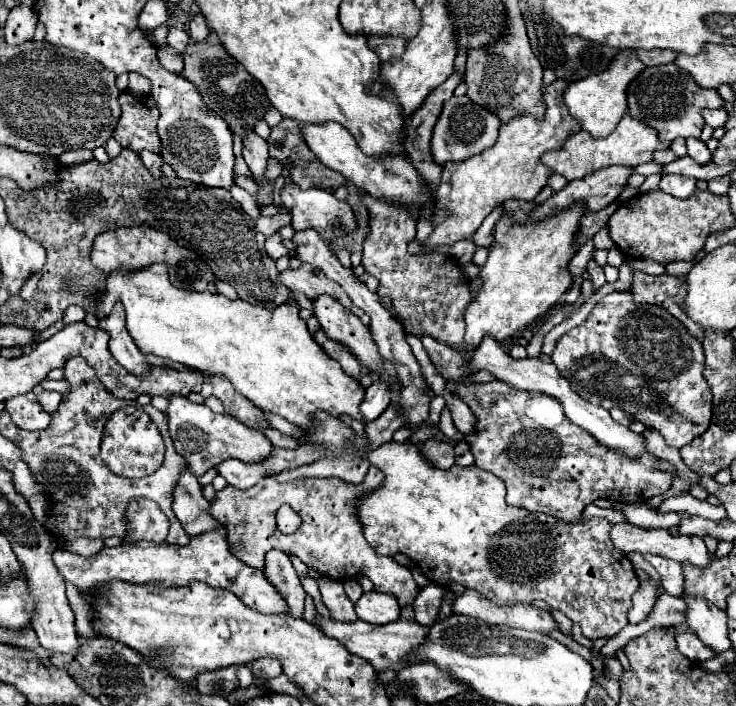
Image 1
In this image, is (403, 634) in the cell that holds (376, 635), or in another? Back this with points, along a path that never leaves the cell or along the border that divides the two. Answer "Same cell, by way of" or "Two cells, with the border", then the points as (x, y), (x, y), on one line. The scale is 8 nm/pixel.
Same cell, by way of (403, 636)

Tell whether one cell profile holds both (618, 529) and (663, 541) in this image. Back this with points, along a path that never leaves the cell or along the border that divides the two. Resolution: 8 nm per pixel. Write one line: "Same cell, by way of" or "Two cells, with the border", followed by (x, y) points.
Same cell, by way of (640, 535)

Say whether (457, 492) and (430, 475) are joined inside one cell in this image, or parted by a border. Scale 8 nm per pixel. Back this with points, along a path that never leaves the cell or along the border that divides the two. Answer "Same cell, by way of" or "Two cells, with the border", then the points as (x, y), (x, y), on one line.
Same cell, by way of (444, 487)

